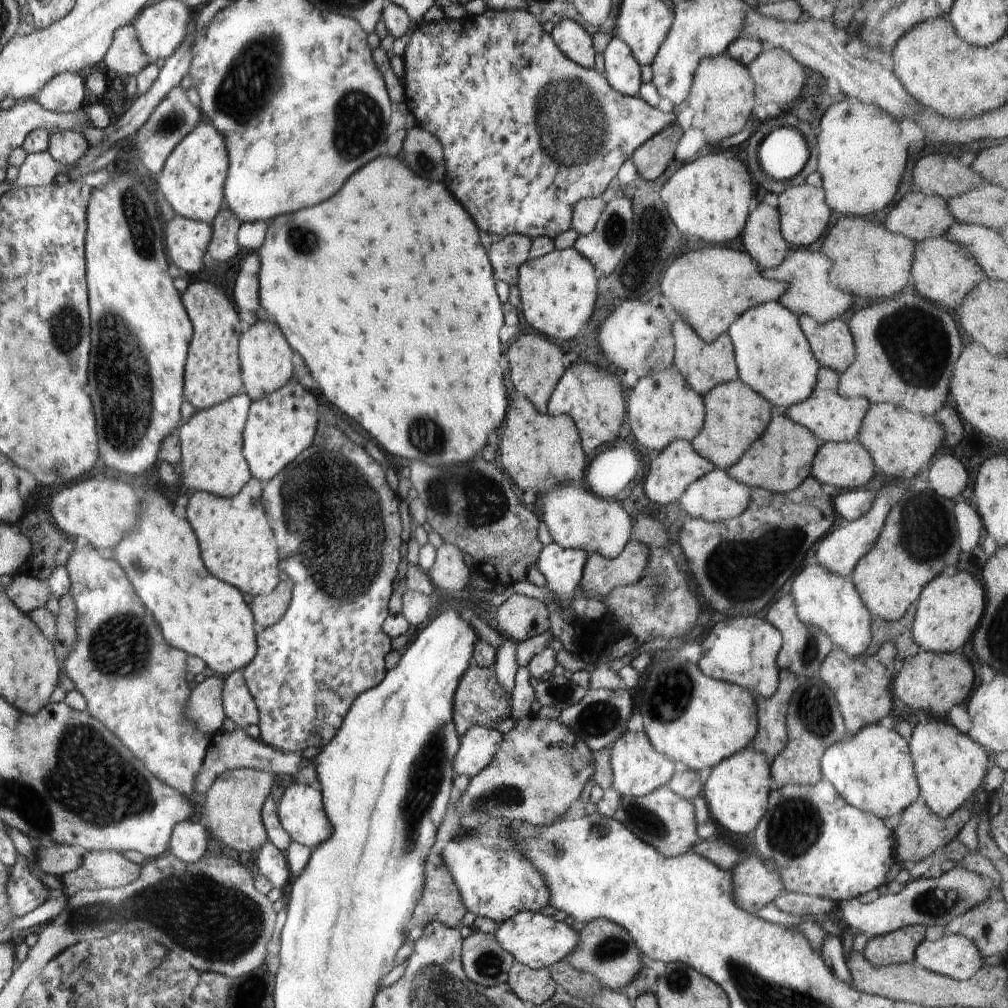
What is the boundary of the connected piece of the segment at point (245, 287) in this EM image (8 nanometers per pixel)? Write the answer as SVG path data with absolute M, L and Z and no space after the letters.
M256 251L244 258L242 268L236 278L234 300L238 306L238 312L247 311L256 314L261 305L259 295L261 258L258 258Z

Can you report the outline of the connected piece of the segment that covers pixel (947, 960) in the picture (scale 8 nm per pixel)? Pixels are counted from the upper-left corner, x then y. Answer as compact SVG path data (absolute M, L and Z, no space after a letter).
M959 932L937 940L924 939L915 950L915 961L926 970L956 980L968 980L984 960L972 940Z

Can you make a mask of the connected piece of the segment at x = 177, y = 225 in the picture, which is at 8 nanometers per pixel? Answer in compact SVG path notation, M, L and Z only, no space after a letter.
M175 215L164 223L165 247L169 260L189 274L204 268L203 258L212 240L212 226L199 220Z

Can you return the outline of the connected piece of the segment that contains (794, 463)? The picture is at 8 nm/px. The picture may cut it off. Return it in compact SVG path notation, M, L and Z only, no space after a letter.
M787 414L772 416L762 436L753 442L744 456L726 471L728 476L747 487L758 487L777 493L790 492L811 475L816 452L818 452L818 442L808 428L792 422Z

